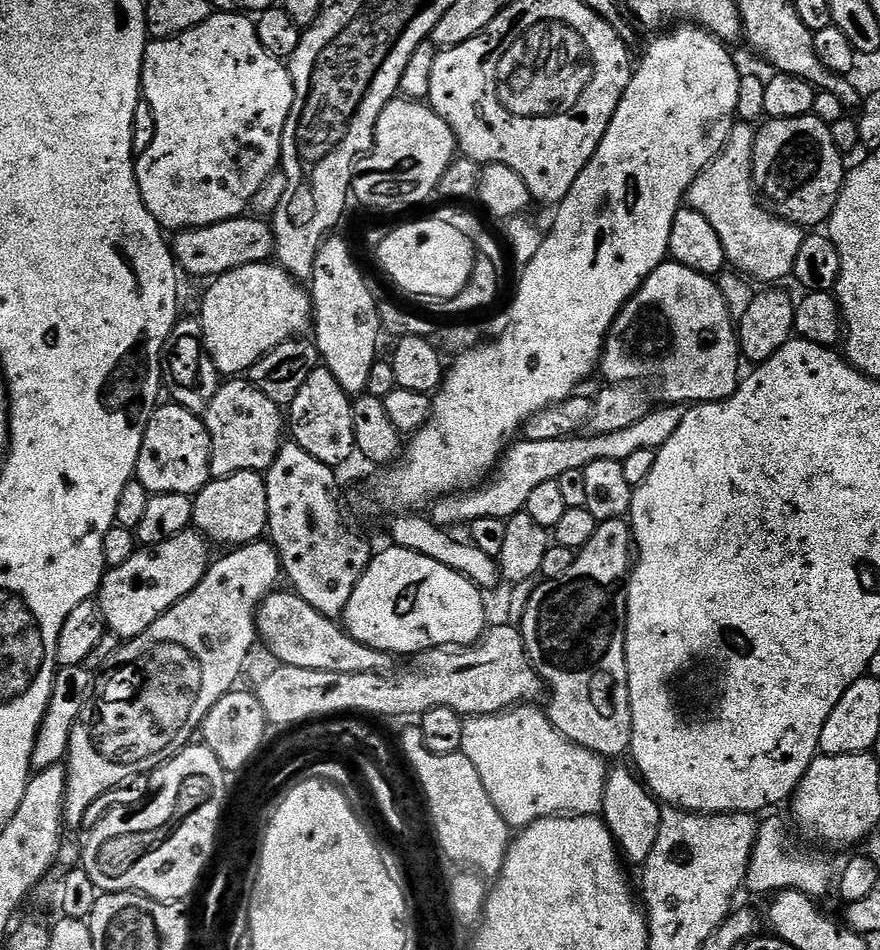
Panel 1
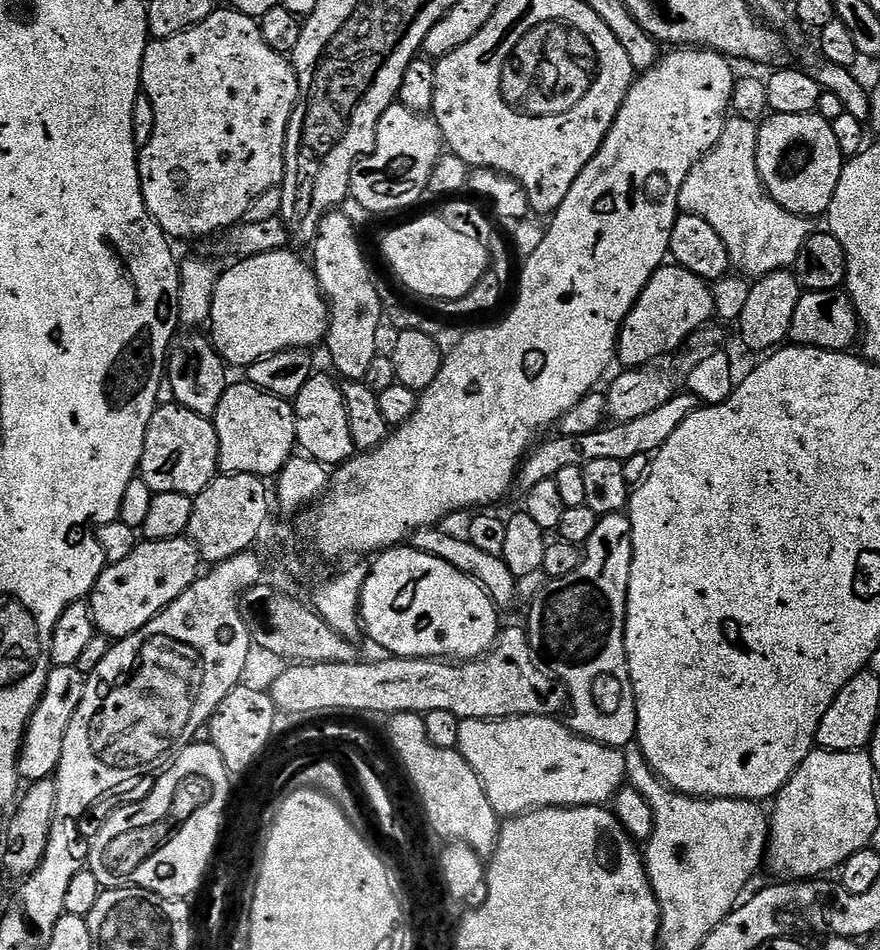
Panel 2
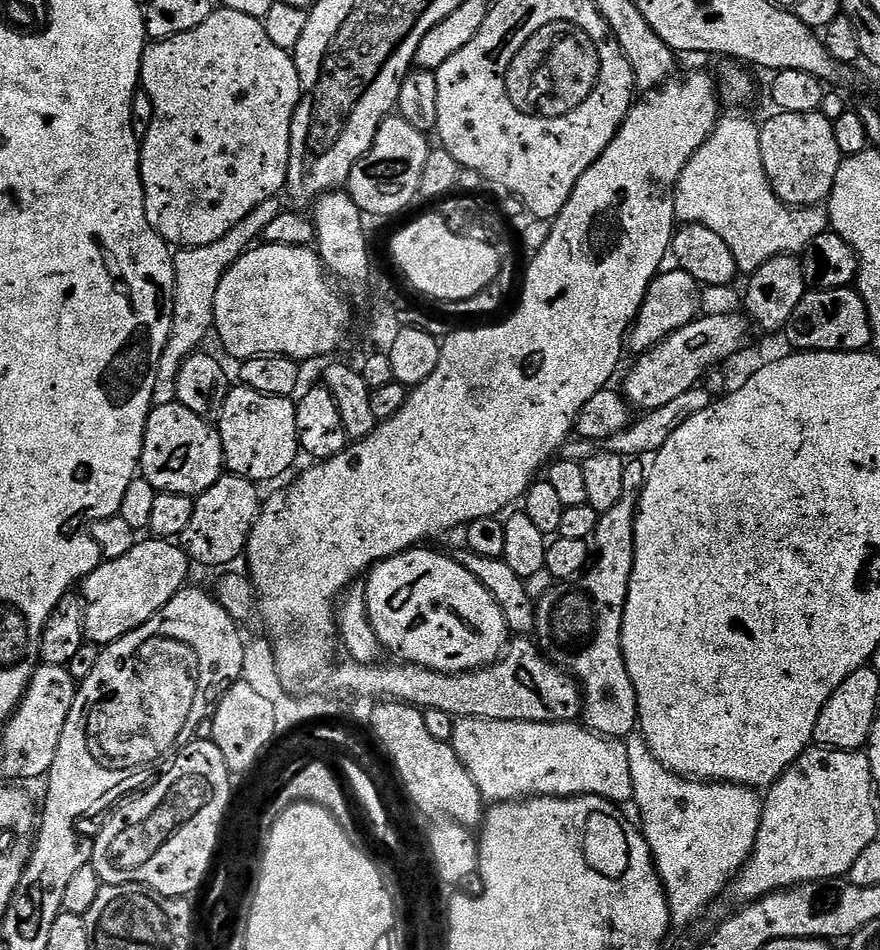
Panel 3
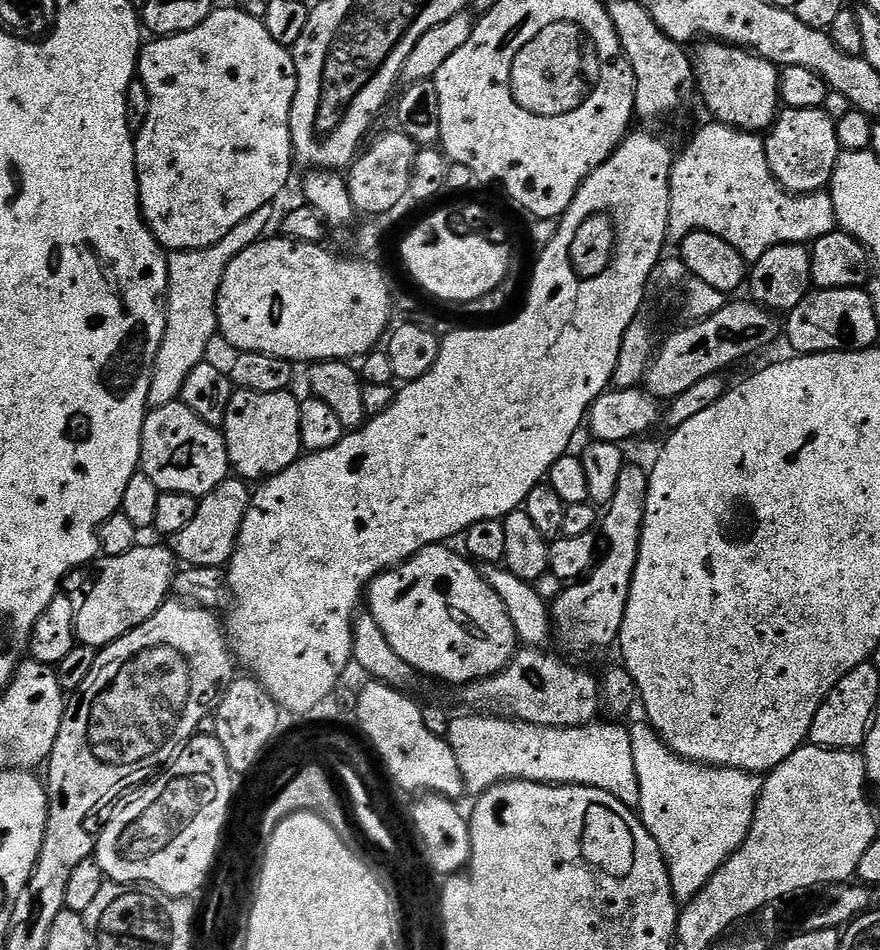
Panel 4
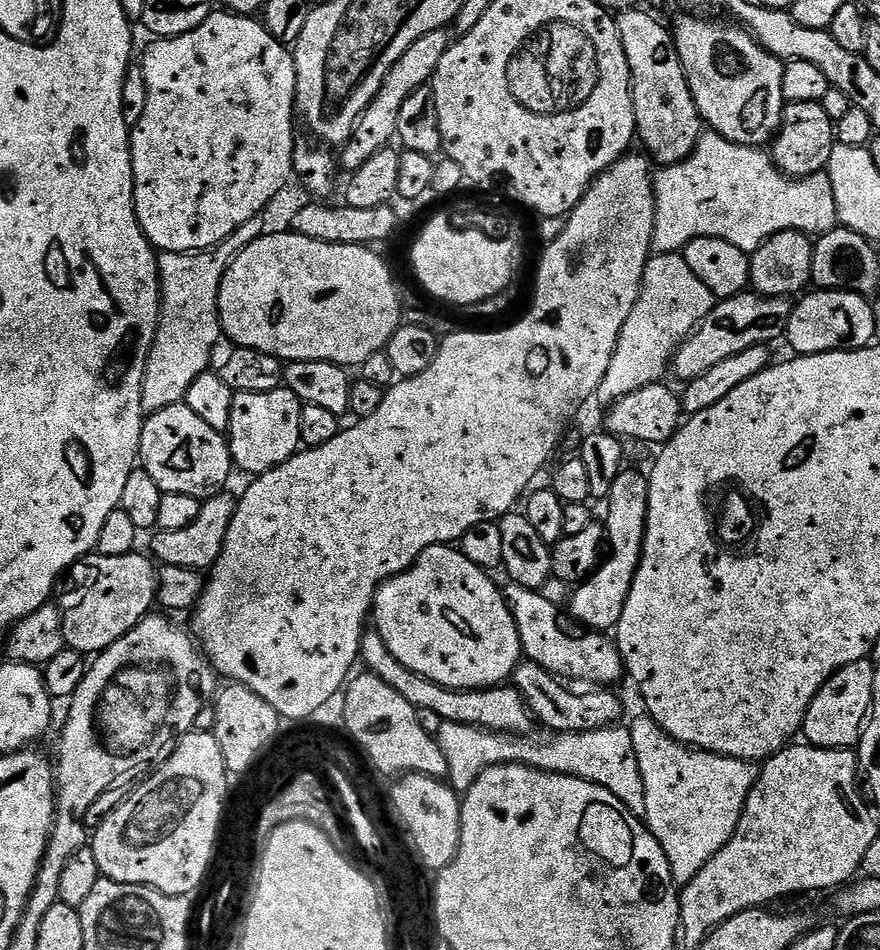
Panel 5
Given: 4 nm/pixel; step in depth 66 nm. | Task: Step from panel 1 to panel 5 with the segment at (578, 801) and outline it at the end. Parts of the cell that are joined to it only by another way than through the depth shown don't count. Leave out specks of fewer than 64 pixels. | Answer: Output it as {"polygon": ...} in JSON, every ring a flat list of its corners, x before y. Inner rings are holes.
{"polygon":[[444,722,435,737,436,744,446,758,447,783,451,784,452,789,458,794,468,792,470,786,474,786,476,779,488,768,499,764,526,764,530,768,540,768,543,772,557,772,563,776,573,776,582,778,586,782,594,782,598,786,610,790,610,794,614,794,614,798,618,798,618,802,625,804,636,816,643,817,646,810,646,790,642,786,642,770,638,770,638,754,634,754,634,738,631,727,613,726,589,732,566,732,553,735,551,737,553,740,548,740,545,744,535,744,534,741,528,740,532,738,525,738,520,734,487,732,485,728,462,726,458,722]]}

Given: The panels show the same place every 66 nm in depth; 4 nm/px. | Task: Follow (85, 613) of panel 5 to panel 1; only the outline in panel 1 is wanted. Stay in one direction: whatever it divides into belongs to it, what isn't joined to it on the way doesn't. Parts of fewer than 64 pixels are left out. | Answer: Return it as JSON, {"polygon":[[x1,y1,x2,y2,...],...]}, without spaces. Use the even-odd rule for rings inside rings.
{"polygon":[[189,530,179,532,166,542,137,547,135,554,126,558,122,566,108,568,98,593,105,629,124,642,141,636,154,622,158,622,158,618,162,618,162,614,186,598,198,582,202,582,210,563,208,548,209,541,201,532]]}

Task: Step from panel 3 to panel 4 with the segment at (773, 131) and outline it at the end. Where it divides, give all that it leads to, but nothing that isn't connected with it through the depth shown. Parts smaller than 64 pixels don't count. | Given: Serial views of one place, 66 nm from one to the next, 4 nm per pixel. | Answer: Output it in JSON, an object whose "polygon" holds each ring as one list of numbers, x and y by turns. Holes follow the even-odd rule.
{"polygon":[[823,107,807,108,784,108,772,121,772,127,767,129,763,137,764,154,766,162,772,171,772,177,780,184,781,188,789,194,803,194,805,192,819,192,827,189,832,183,832,175,840,161,842,149,836,134,836,120,829,116]]}

